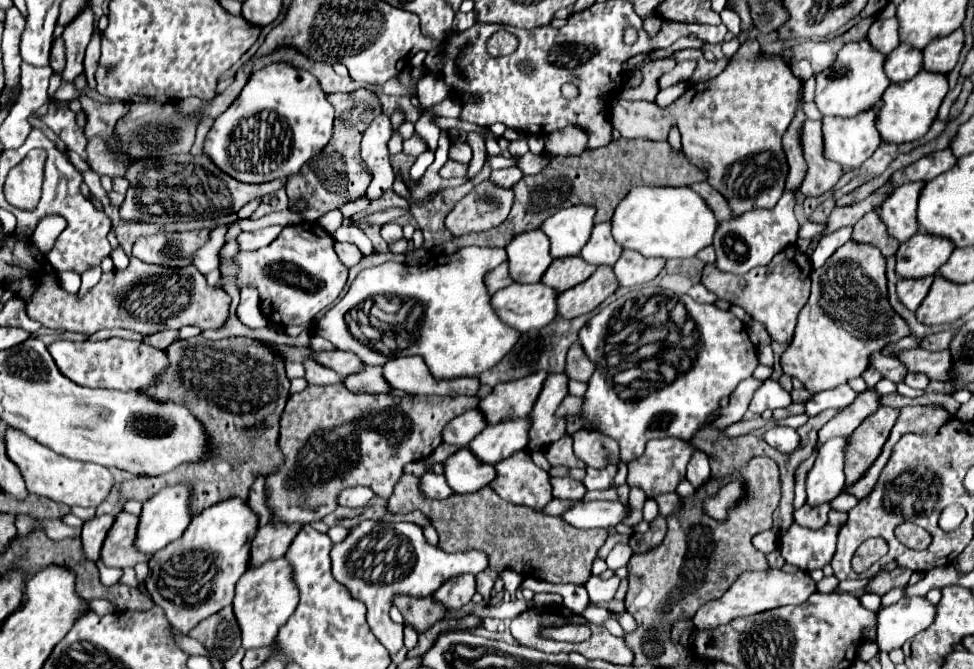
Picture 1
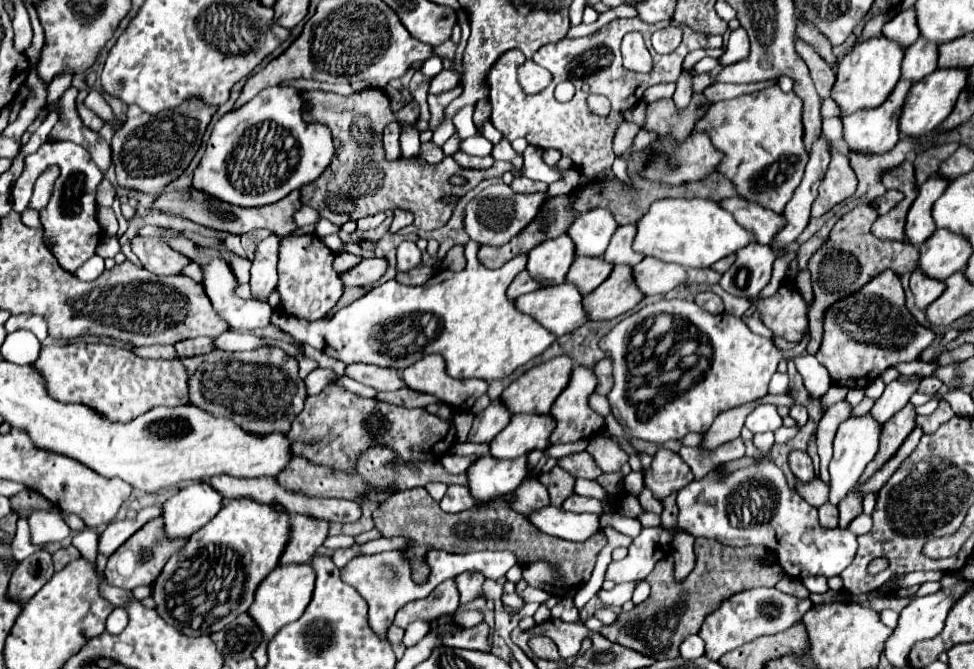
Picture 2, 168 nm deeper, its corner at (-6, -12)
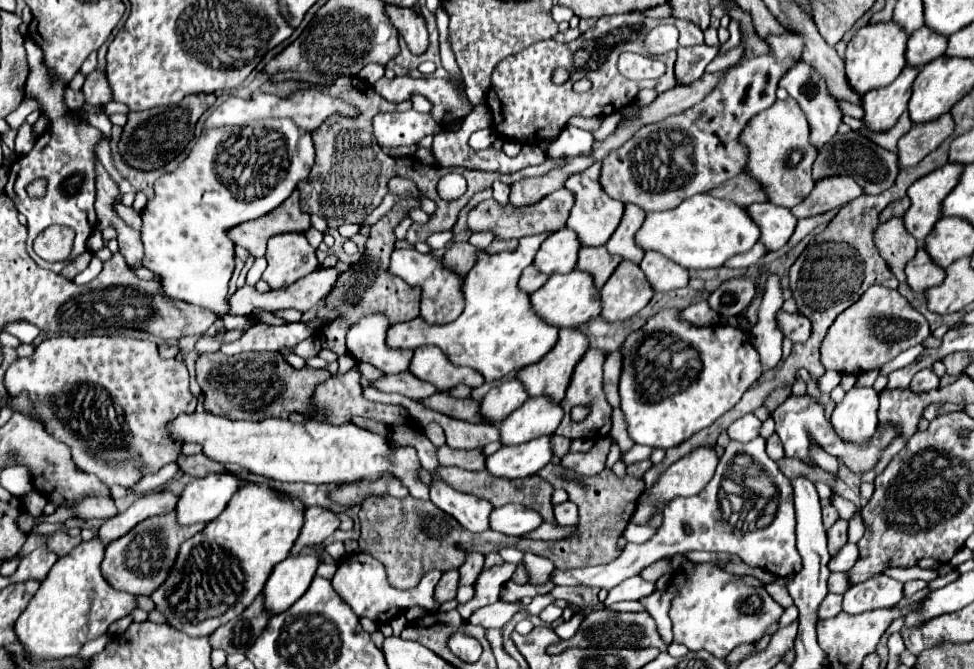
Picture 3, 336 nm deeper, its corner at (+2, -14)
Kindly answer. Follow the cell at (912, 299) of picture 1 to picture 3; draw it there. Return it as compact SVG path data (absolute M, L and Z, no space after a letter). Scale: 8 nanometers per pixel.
M919 248L915 258L907 262L905 274L907 274L907 284L915 292L925 292L927 288L937 286L945 278L945 270L935 262L931 262L931 256L927 254L925 248Z

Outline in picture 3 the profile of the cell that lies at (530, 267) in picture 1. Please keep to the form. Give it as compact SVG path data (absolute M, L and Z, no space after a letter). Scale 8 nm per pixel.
M563 228L559 232L553 232L547 236L547 240L541 244L533 266L539 266L545 274L567 274L575 270L577 264L577 252L581 244L573 230Z

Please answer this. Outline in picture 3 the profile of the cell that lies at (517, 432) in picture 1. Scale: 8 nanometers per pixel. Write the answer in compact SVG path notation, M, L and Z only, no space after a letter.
M549 396L529 398L521 408L517 408L507 420L501 422L501 442L511 446L523 444L529 438L539 438L543 434L555 434L561 420L561 404L553 402Z

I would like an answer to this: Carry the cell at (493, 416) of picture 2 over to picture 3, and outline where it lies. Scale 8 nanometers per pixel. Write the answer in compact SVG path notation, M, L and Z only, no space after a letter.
M519 378L505 380L499 386L493 386L481 402L481 414L489 422L503 422L507 414L515 412L527 400L525 386Z

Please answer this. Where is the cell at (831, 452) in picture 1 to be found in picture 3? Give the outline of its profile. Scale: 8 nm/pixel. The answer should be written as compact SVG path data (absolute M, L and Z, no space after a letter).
M851 388L835 406L831 422L841 438L863 442L863 438L871 438L871 434L875 434L877 408L879 400L873 388Z

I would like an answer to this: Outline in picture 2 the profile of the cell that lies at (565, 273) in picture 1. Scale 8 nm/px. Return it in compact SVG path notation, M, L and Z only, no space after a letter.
M575 258L575 262L571 264L565 282L577 286L577 290L585 296L589 292L593 292L609 274L611 274L613 266L603 262L601 258Z

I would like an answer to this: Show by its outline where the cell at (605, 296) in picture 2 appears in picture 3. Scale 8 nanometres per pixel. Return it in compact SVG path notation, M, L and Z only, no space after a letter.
M623 260L601 288L601 316L611 322L627 320L645 308L653 294L655 290L649 286L643 270L635 262Z

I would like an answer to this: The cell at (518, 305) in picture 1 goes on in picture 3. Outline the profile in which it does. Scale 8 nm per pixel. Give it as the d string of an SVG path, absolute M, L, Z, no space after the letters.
M573 270L569 274L555 274L547 280L545 286L541 286L537 292L531 294L531 302L535 306L535 312L545 320L559 328L567 326L581 326L587 320L601 314L601 298L599 290L593 284L593 276L585 274L581 270Z

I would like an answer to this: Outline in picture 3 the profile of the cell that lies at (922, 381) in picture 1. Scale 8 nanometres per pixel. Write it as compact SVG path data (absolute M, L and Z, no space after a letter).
M933 368L919 370L911 380L911 390L933 390L939 386L939 376L933 372Z

